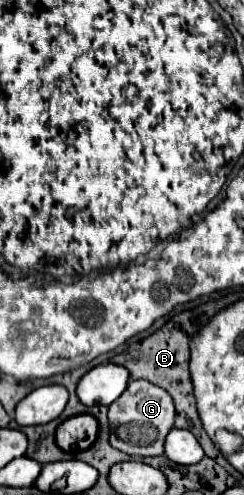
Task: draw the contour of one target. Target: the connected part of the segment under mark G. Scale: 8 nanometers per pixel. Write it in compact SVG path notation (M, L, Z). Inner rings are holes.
M139 379L139 381L129 381L127 393L123 393L119 401L109 405L107 417L109 417L111 447L131 457L155 457L155 455L163 455L165 435L173 429L175 405L165 389Z

